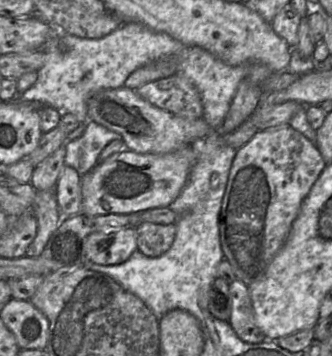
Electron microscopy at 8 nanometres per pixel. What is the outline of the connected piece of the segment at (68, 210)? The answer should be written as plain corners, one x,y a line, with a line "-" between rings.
65,165
54,187
60,212
65,217
77,215
81,211
81,176
72,167

